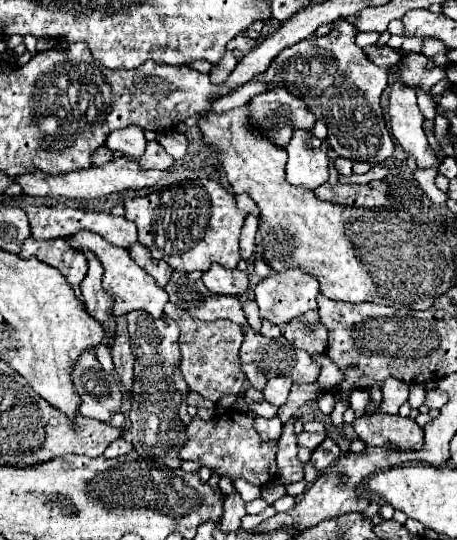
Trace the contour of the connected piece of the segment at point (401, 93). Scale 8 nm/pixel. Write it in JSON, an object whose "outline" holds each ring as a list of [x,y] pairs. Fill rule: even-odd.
{"outline":[[[395,82],[389,98],[389,116],[391,116],[393,136],[397,138],[405,154],[413,154],[417,162],[417,170],[439,166],[439,158],[433,154],[421,126],[423,114],[417,106],[415,90]]]}

